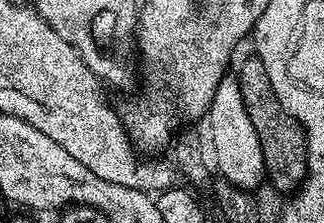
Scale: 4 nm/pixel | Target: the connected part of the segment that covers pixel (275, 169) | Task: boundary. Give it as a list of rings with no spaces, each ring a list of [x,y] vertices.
[[[254,54],[249,55],[249,60],[240,64],[240,73],[235,73],[234,79],[238,82],[238,90],[242,94],[242,106],[246,108],[246,114],[250,114],[250,123],[254,125],[254,131],[258,134],[258,142],[262,142],[262,158],[264,159],[264,175],[267,183],[273,184],[280,192],[292,194],[304,183],[308,174],[308,144],[304,140],[304,128],[287,110],[278,102],[278,94],[274,94],[274,86],[270,86],[271,77],[266,74],[266,66]]]

